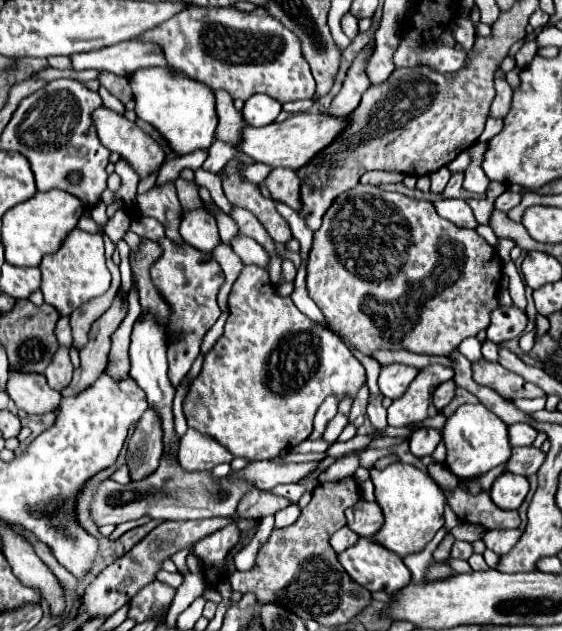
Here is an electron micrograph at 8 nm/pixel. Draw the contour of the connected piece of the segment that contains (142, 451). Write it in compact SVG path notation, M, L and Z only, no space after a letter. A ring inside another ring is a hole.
M146 409L128 443L126 465L130 469L130 481L140 481L148 477L148 473L152 473L160 465L160 457L162 457L160 419L152 409Z

